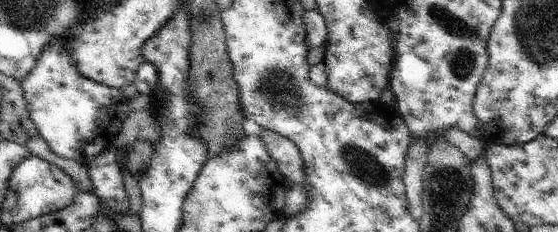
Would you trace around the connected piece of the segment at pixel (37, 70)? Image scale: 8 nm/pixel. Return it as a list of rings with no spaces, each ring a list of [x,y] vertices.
[[[58,38],[50,42],[39,55],[38,62],[27,78],[20,81],[26,109],[31,122],[35,125],[49,149],[68,160],[89,164],[95,157],[102,155],[111,147],[122,131],[122,124],[130,115],[129,99],[123,96],[119,88],[111,88],[85,78],[75,66],[70,53],[64,48],[64,39]]]

